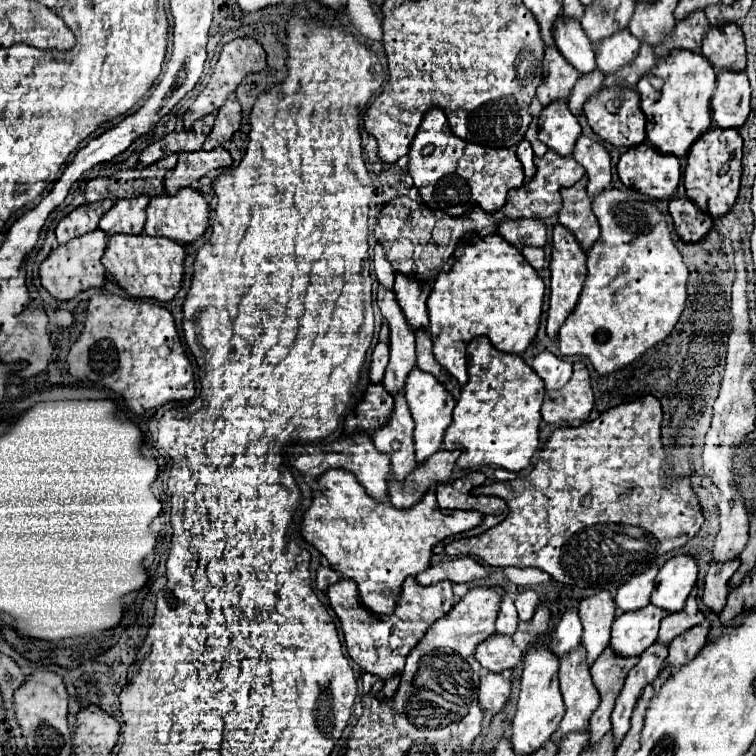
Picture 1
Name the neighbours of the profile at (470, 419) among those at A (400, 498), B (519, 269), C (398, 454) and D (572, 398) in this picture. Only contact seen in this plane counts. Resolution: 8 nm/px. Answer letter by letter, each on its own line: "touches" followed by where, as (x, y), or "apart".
A: touches (453, 449)
B: touches (492, 344)
C: apart
D: touches (541, 405)

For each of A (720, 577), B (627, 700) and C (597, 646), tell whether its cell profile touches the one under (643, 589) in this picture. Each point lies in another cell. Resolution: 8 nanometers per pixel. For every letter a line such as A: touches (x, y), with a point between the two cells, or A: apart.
A: apart
B: apart
C: touches (616, 603)

